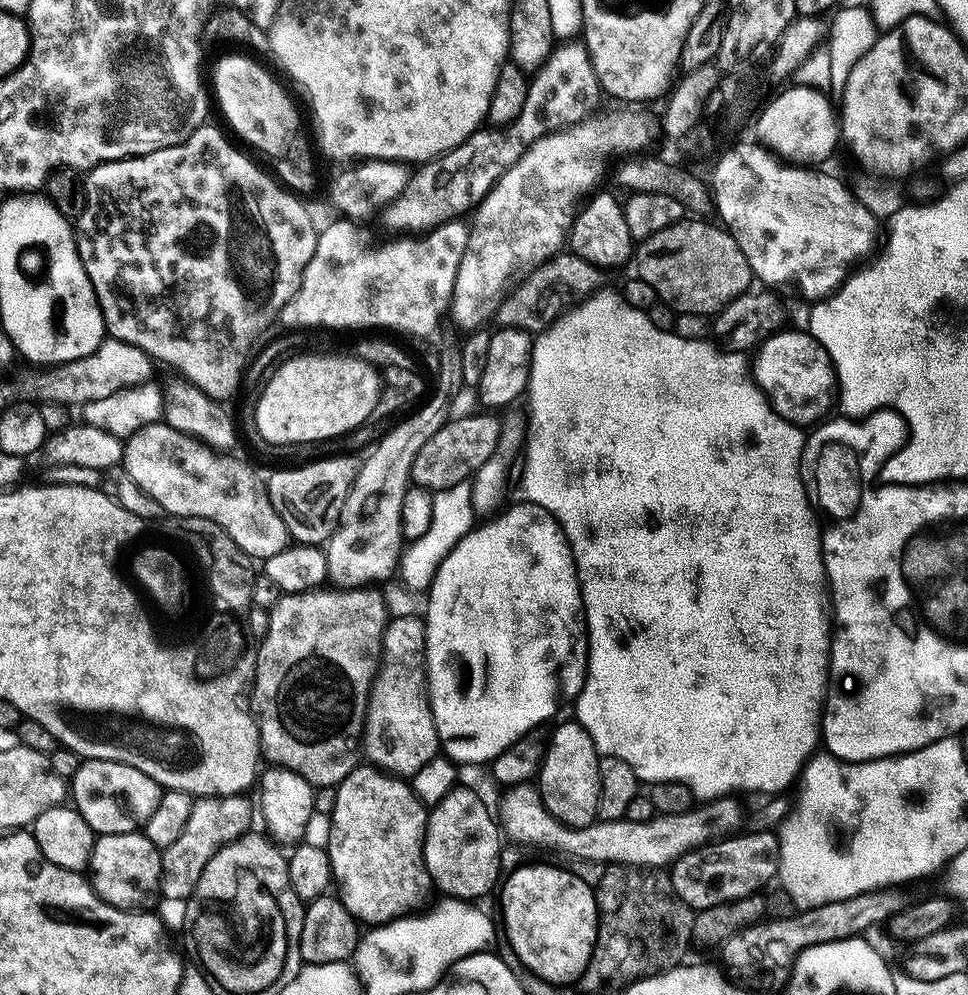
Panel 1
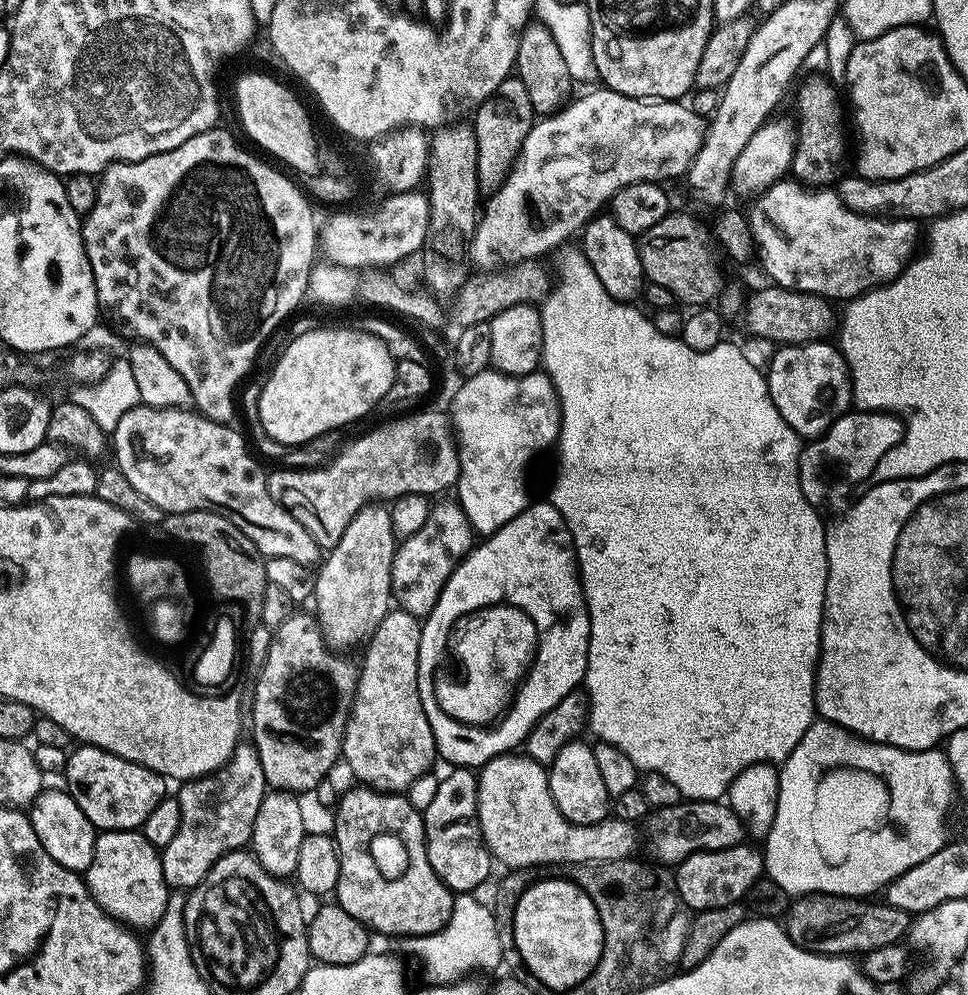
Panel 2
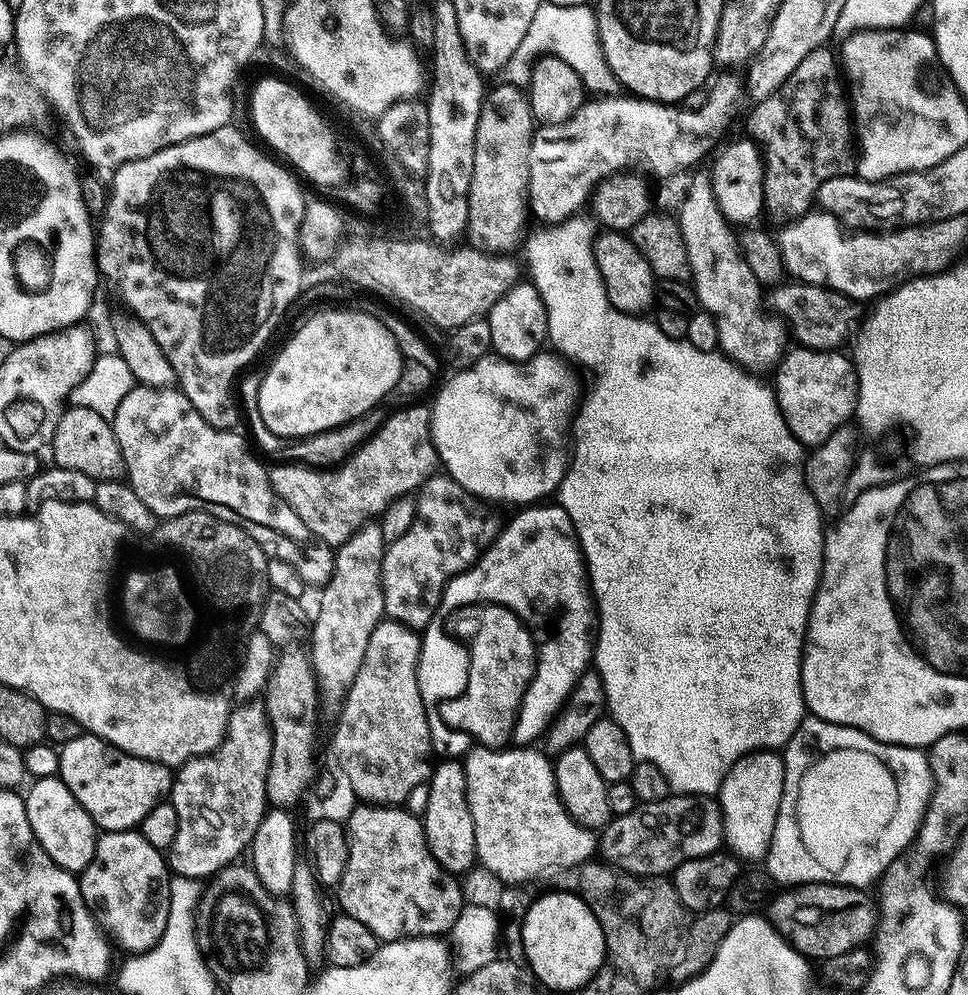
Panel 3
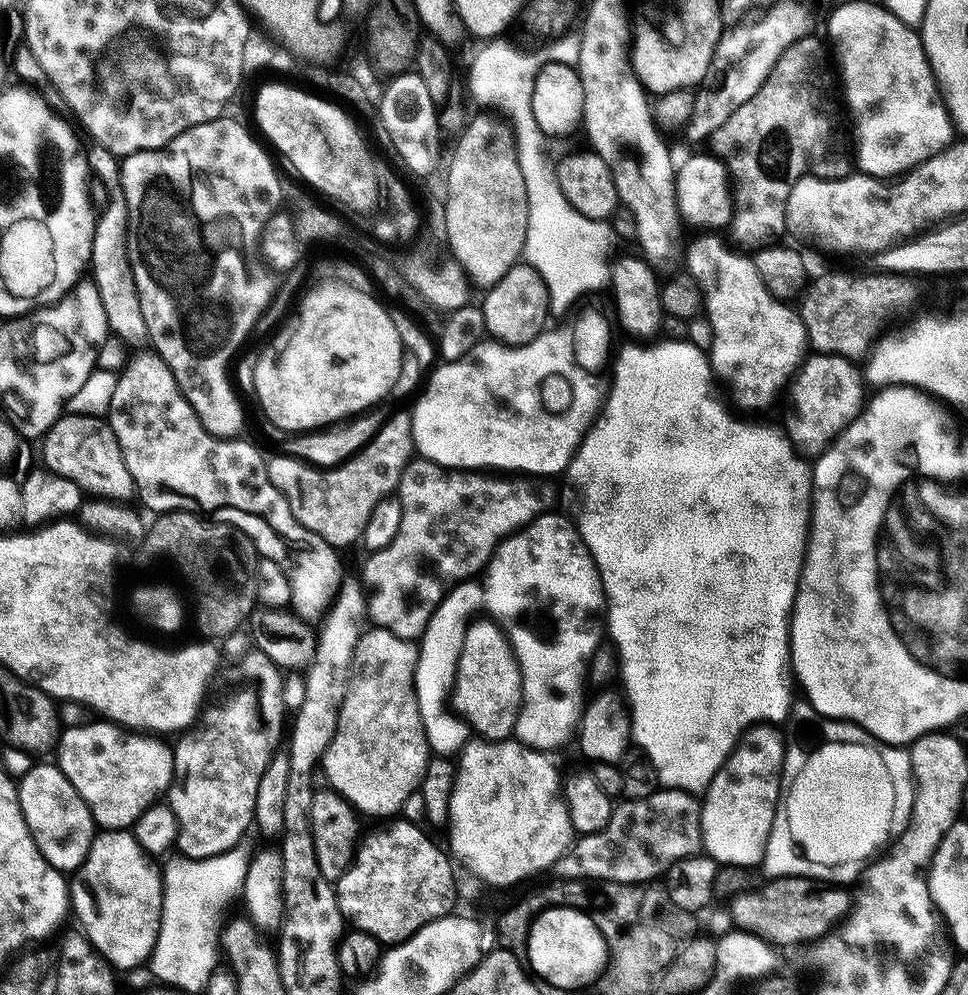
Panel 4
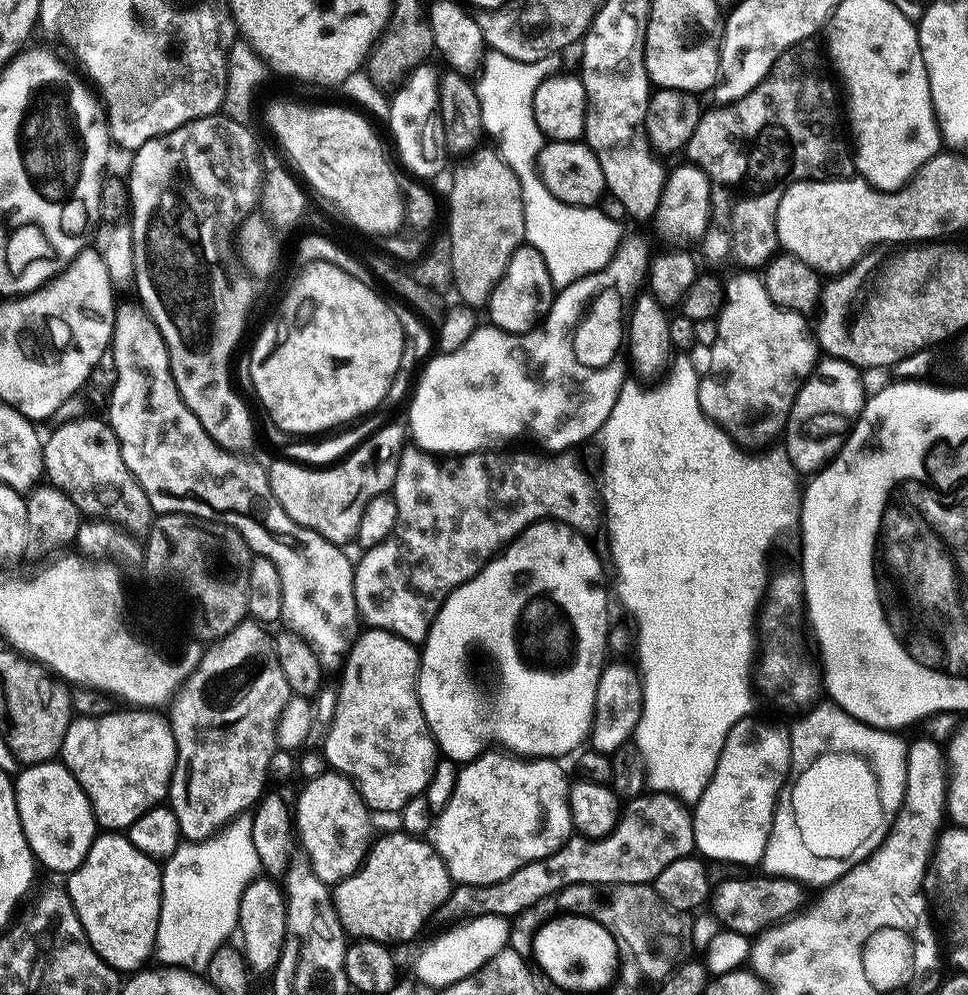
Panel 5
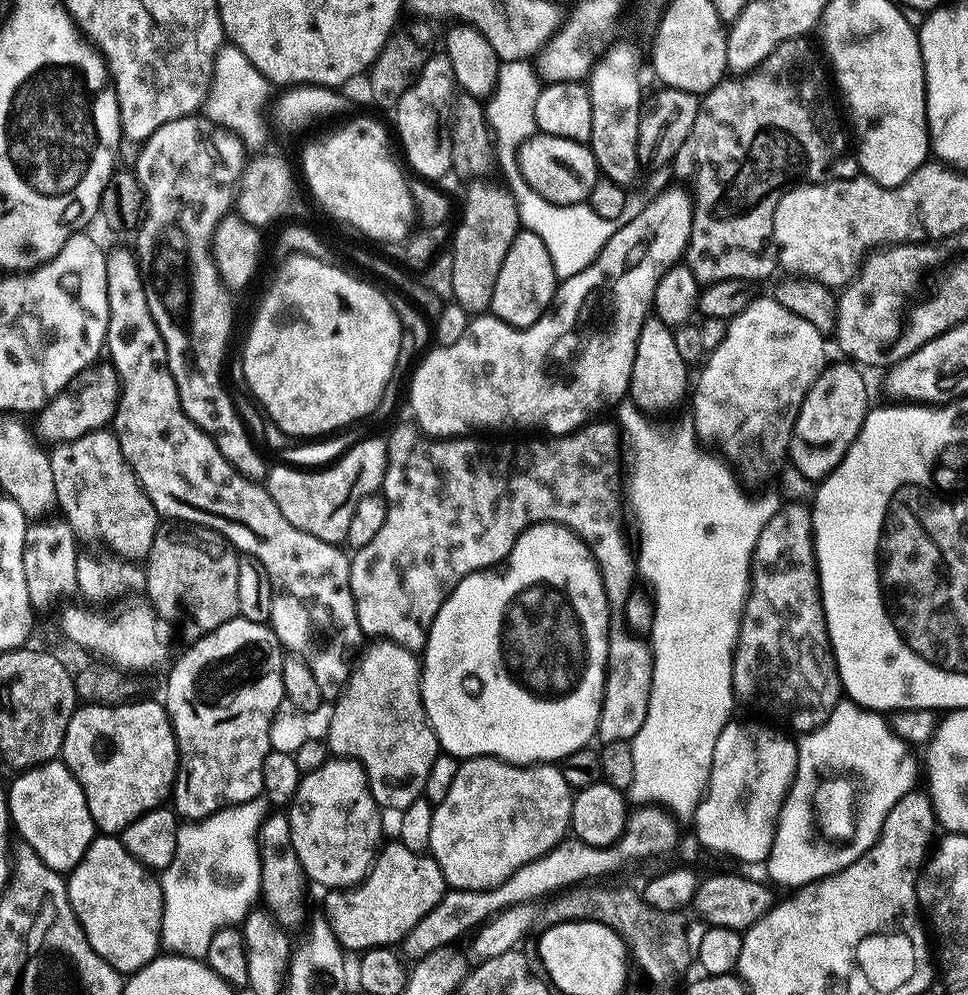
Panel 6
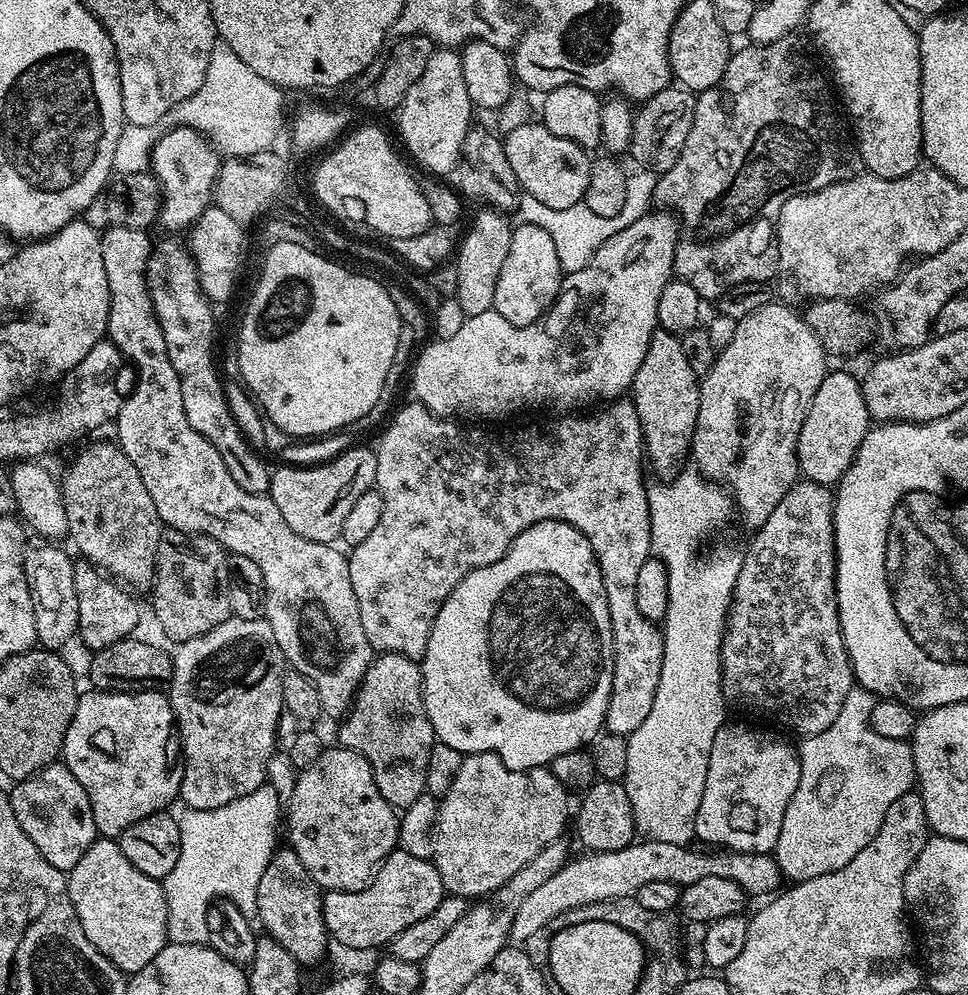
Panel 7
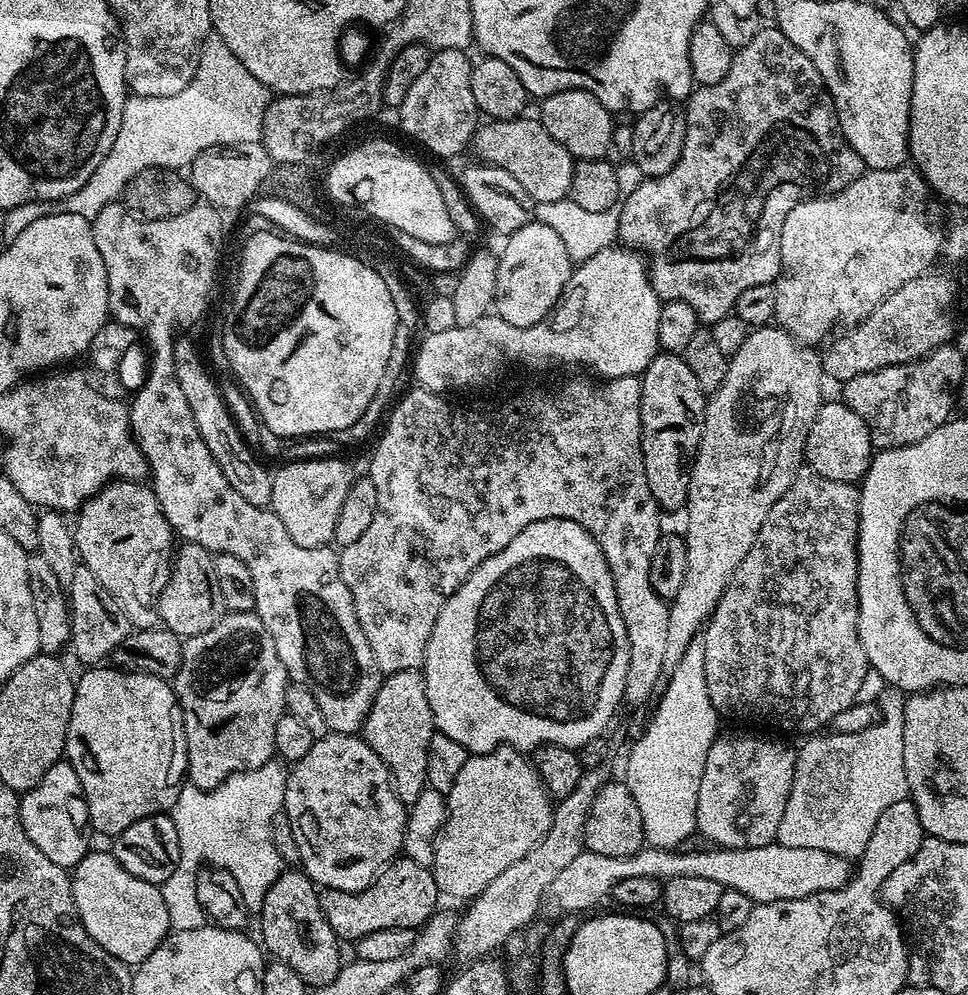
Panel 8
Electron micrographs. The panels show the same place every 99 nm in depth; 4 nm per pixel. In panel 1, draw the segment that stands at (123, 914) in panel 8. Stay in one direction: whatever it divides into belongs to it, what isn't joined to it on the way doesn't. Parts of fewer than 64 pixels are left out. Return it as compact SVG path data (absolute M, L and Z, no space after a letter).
M143 831L97 835L92 848L90 883L92 889L110 906L125 910L148 910L160 896L162 852L144 836Z

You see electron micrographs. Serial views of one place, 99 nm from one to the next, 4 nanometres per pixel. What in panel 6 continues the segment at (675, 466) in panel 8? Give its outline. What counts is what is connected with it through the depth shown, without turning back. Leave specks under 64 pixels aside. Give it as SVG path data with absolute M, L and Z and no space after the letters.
M649 315L638 334L638 350L634 354L634 370L630 374L628 396L631 403L641 410L648 408L668 408L675 400L689 395L690 365L678 354L678 345L674 343L674 331L656 315Z

